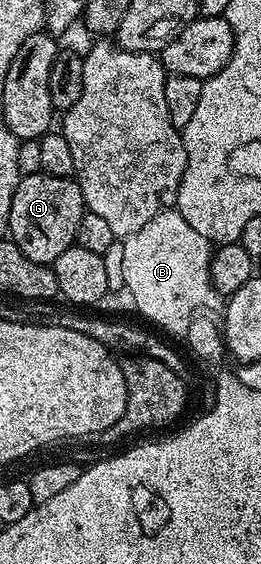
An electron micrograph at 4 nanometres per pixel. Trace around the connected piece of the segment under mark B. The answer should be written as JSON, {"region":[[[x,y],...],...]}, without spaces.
{"region":[[[170,208],[154,215],[150,223],[142,226],[142,231],[123,238],[123,243],[124,289],[132,296],[137,311],[146,320],[153,321],[157,330],[183,334],[203,310],[200,308],[214,298],[210,279],[212,242],[198,235],[175,208]]]}

